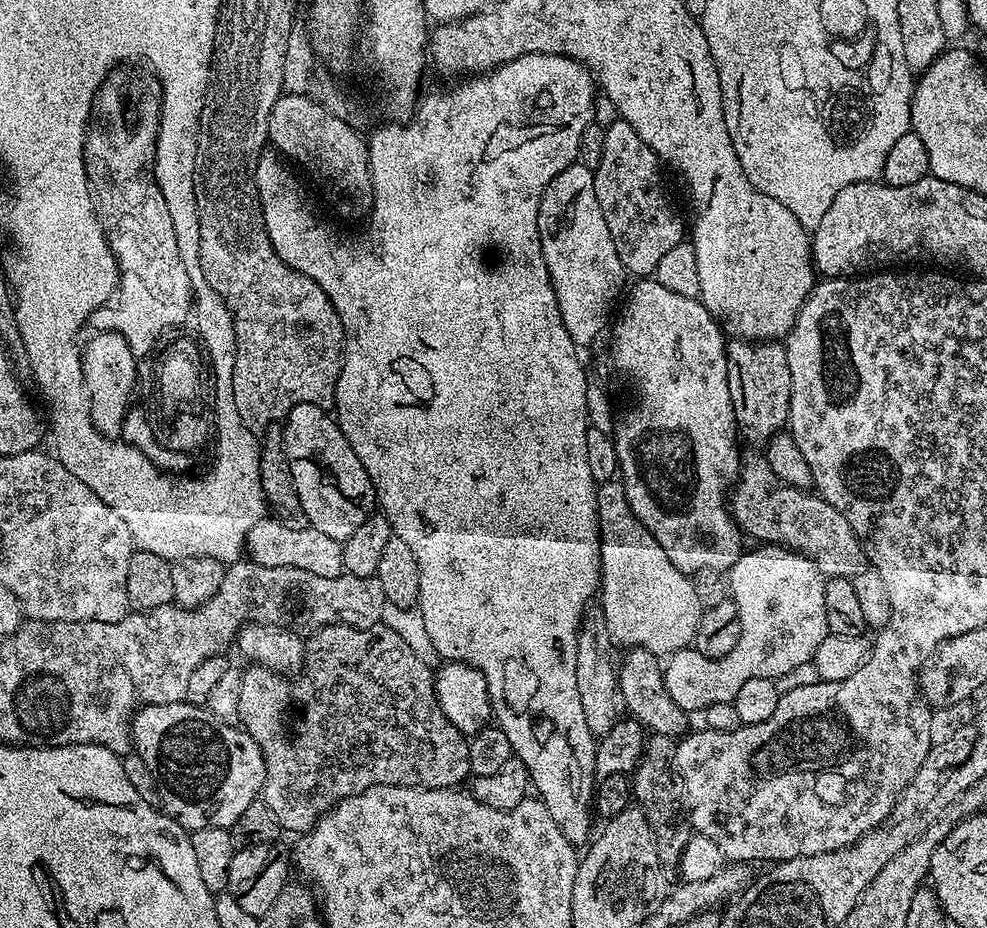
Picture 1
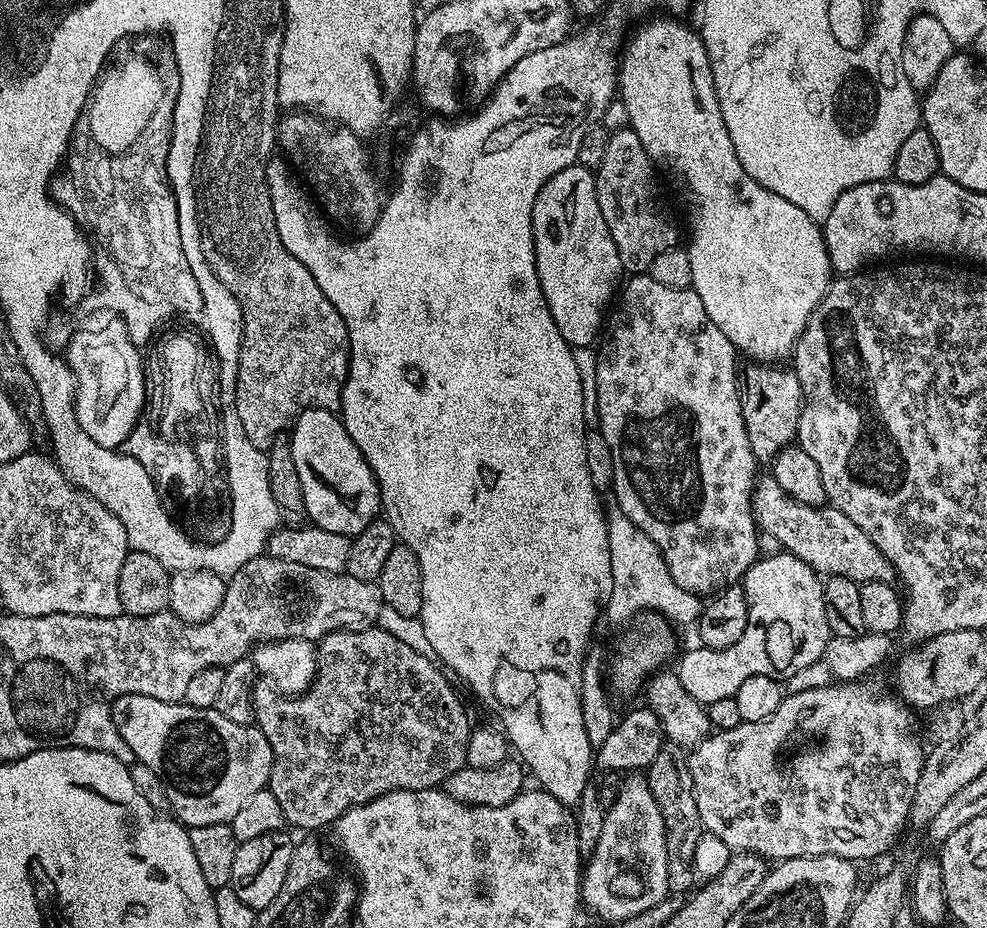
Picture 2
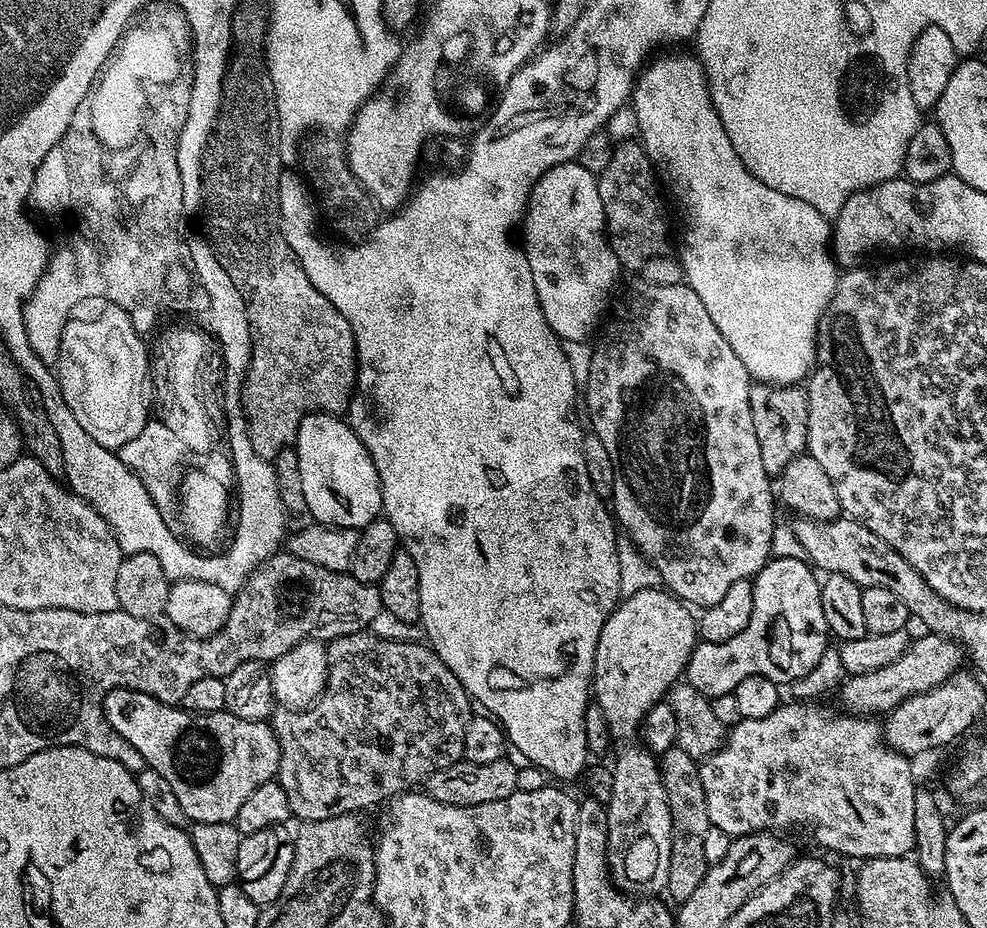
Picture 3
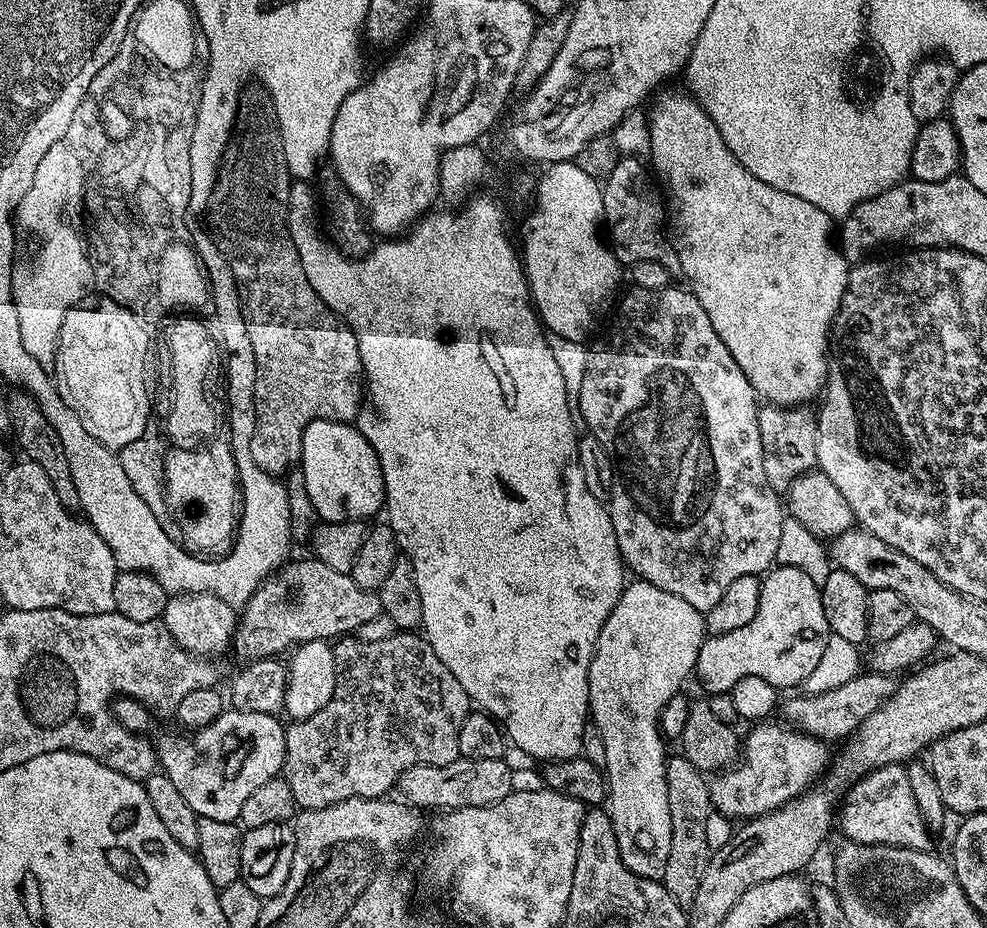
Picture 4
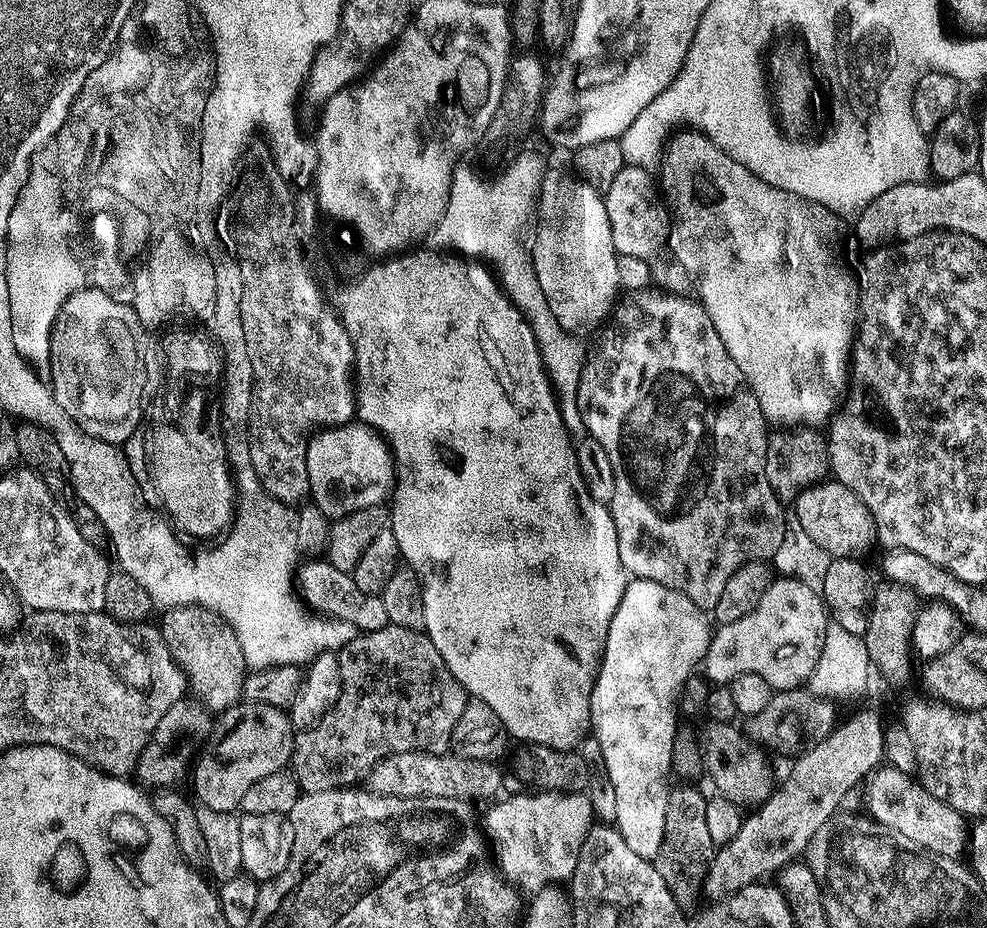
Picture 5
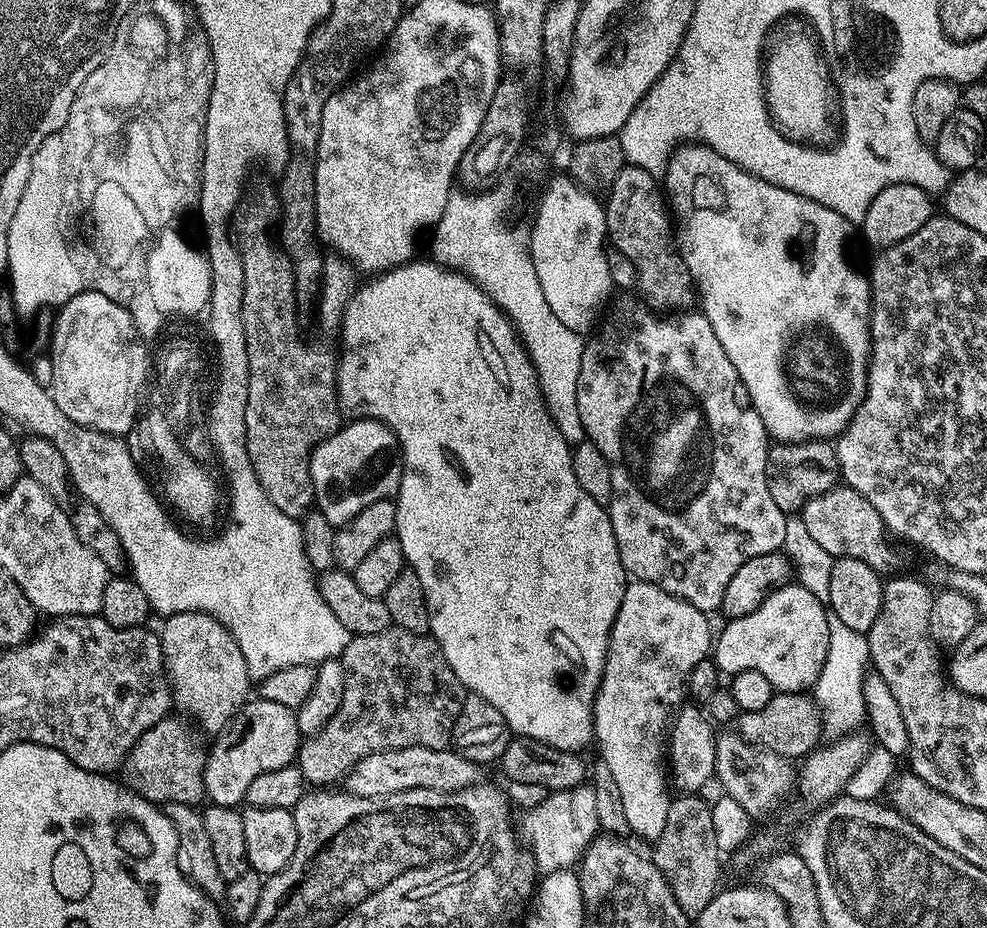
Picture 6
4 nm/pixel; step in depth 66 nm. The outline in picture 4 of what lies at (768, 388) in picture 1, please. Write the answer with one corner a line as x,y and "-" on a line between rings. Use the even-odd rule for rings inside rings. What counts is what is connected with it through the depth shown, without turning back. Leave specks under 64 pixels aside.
765,403
758,414
758,435
762,438
762,470
766,470
766,482
774,491
787,493
789,486
802,474
813,471
816,462
816,417
808,406
785,406

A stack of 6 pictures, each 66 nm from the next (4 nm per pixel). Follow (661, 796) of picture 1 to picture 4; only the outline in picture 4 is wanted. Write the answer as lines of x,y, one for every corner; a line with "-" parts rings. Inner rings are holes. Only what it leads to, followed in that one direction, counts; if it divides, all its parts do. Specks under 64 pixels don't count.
683,754
669,755
666,760
666,782
670,802
670,858
666,858
666,870
662,883
674,898
674,902
691,906
698,886
702,886
702,874
710,862
713,849
706,842
706,818
713,812
712,799
708,789
710,780
705,773
694,766

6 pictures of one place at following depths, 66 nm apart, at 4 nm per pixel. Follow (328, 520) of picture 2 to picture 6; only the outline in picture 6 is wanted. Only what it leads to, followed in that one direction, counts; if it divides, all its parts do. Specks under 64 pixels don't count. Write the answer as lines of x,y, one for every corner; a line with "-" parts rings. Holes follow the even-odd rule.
356,418
353,424
345,423
333,436
328,436
312,449
310,478
314,486
315,507
333,526
345,524
366,510
366,506
395,497
396,491
400,489
401,467
400,446
387,424
367,418

